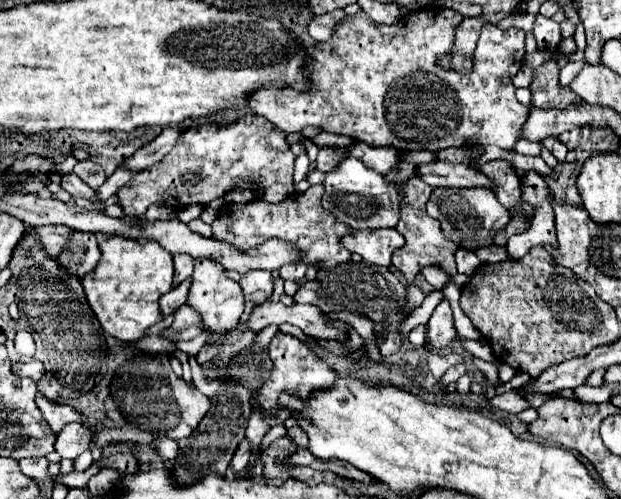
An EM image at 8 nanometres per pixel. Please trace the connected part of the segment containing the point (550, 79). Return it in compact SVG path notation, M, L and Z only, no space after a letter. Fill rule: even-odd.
M555 60L535 68L531 82L532 105L536 108L567 108L573 102L583 102L569 88L559 88L559 66Z

